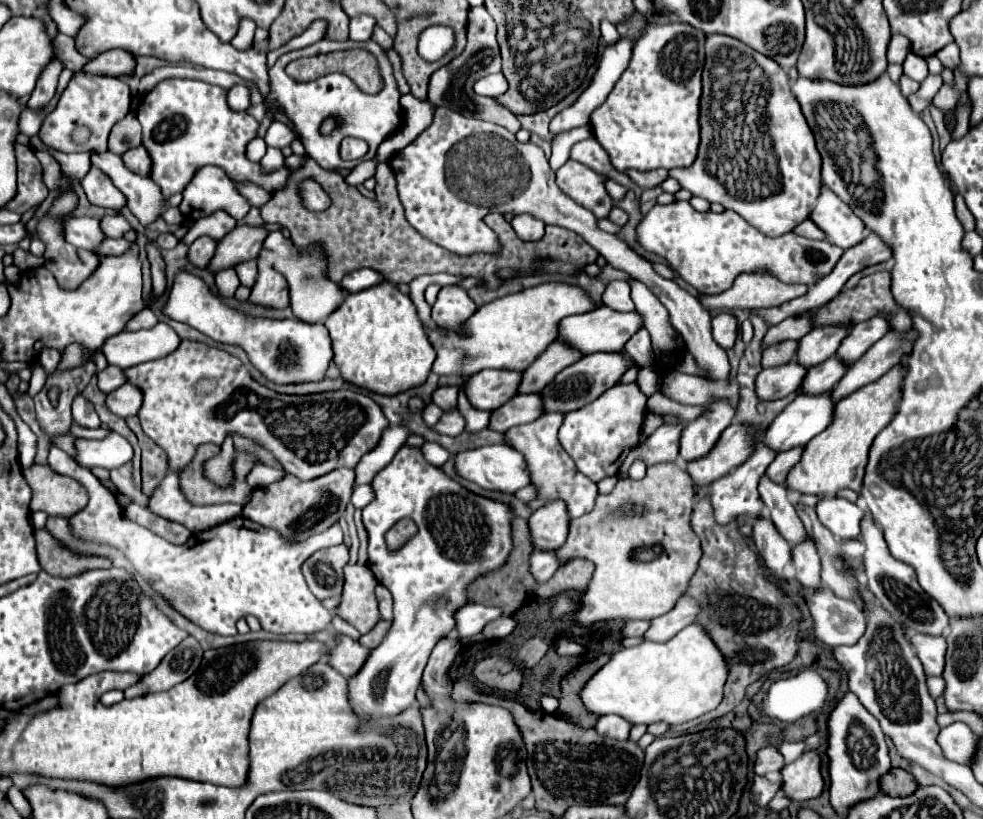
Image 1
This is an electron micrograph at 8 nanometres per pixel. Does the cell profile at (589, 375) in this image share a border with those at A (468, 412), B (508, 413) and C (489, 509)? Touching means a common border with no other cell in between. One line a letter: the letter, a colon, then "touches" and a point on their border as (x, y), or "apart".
A: apart
B: touches (540, 401)
C: apart

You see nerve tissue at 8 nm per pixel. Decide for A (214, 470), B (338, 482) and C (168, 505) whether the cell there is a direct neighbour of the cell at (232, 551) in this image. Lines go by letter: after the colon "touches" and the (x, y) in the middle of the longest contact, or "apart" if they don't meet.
A: apart
B: touches (280, 534)
C: touches (216, 525)

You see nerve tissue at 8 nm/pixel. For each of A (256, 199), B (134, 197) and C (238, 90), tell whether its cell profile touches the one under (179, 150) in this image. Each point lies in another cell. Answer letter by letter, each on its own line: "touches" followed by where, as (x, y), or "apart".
A: touches (254, 183)
B: touches (158, 187)
C: touches (228, 104)

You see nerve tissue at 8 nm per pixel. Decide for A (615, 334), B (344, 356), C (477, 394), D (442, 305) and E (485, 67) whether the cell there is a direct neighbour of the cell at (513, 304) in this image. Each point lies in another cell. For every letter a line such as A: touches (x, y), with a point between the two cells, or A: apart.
A: touches (571, 315)
B: touches (432, 347)
C: touches (494, 369)
D: touches (459, 325)
E: apart

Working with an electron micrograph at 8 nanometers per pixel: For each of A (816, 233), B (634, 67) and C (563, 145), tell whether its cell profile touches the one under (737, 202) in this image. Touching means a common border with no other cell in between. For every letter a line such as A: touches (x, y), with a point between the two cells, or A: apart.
A: touches (800, 223)
B: touches (698, 111)
C: apart

